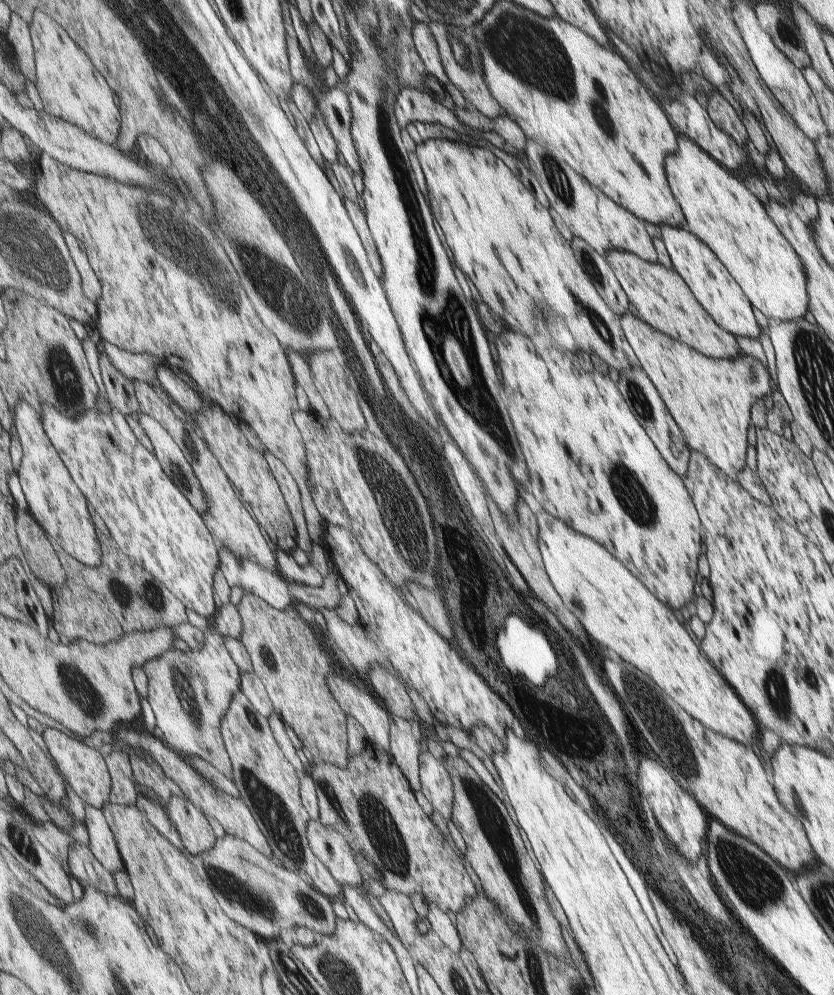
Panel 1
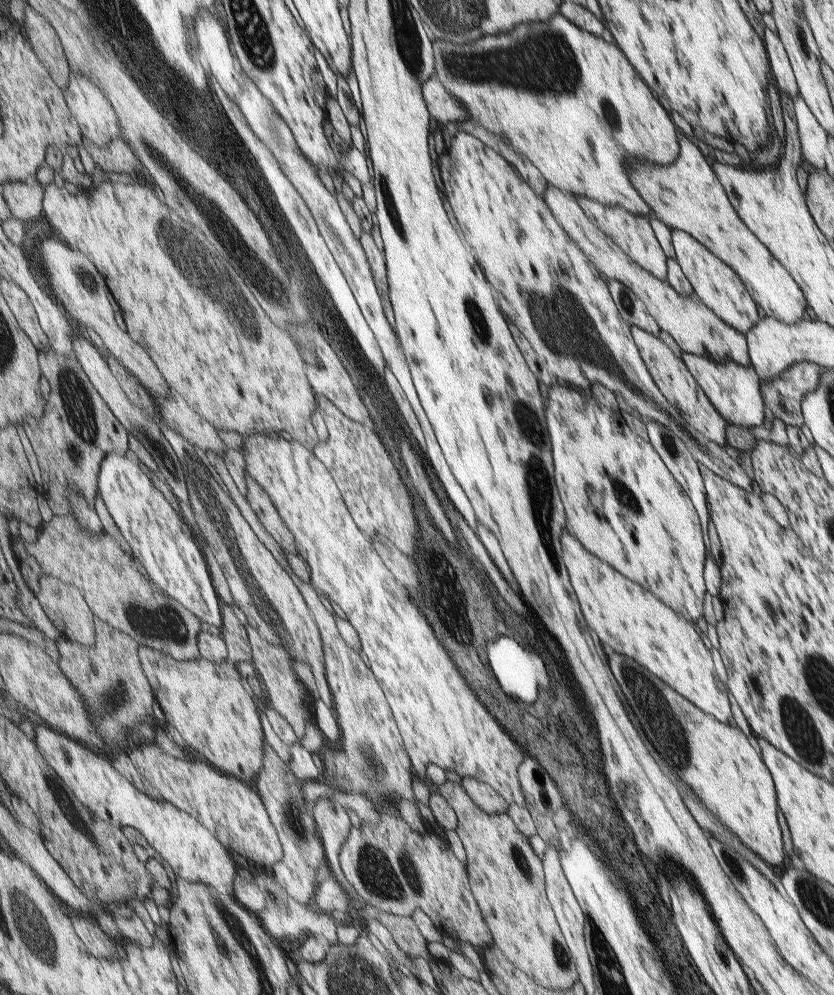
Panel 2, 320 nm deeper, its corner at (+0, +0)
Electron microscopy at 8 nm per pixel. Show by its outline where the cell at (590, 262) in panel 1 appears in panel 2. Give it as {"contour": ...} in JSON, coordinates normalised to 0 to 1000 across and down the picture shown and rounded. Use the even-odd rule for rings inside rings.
{"contour":[[[737,280],[729,281],[728,291],[741,312],[742,318],[753,326],[765,328],[769,332],[785,338],[793,334],[787,322],[775,313],[773,307]]]}

